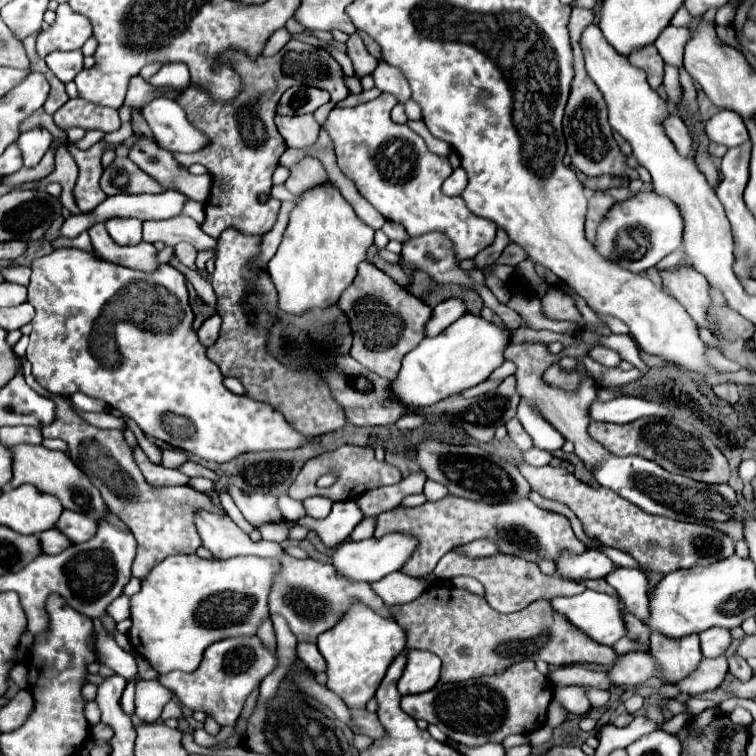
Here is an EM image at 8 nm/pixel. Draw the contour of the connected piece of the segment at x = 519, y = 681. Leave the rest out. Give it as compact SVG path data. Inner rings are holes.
M522 660L512 664L504 674L500 676L482 676L476 680L456 682L456 684L436 684L432 690L414 694L414 696L402 696L402 710L408 712L414 720L426 720L428 724L436 724L448 740L454 744L466 744L466 746L482 746L486 742L502 742L510 734L530 734L544 726L546 722L546 710L552 700L552 682L542 676L532 660Z

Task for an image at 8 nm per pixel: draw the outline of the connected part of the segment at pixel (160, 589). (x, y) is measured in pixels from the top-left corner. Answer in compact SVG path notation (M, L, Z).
M196 554L168 556L148 572L140 592L130 598L132 628L128 638L134 652L146 658L160 676L172 670L194 672L210 644L236 636L256 636L258 626L268 618L268 592L278 568L276 560L258 556L236 556L228 560L204 560Z

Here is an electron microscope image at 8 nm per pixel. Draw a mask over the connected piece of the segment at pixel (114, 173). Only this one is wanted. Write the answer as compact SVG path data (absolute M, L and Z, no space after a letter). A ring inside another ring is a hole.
M116 158L102 174L100 188L104 194L158 194L168 190L152 176L142 172L132 160Z

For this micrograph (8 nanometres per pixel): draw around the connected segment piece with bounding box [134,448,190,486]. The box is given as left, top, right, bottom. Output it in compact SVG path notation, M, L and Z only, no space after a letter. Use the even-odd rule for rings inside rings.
M140 448L134 450L134 458L136 458L136 464L142 470L146 482L152 486L176 486L176 484L188 484L188 480L190 480L180 470L168 470L158 464L152 464Z

